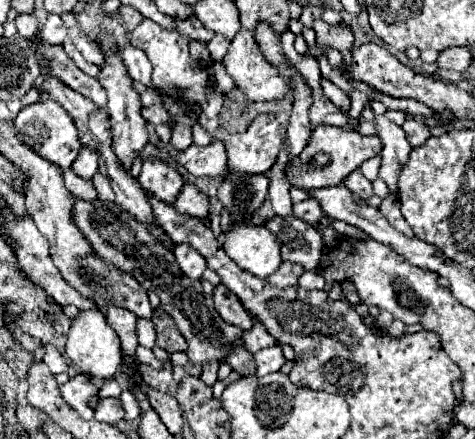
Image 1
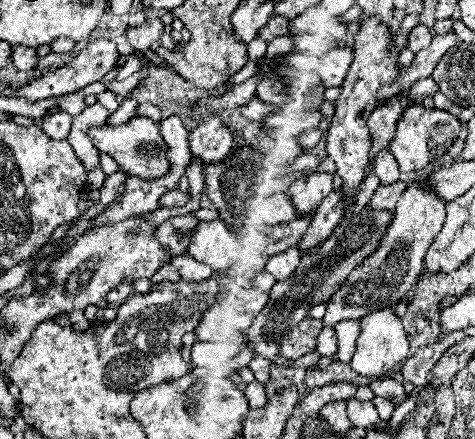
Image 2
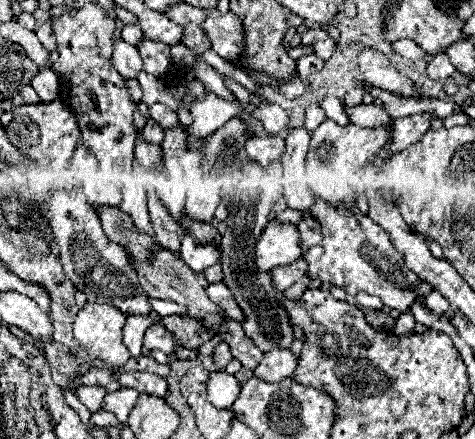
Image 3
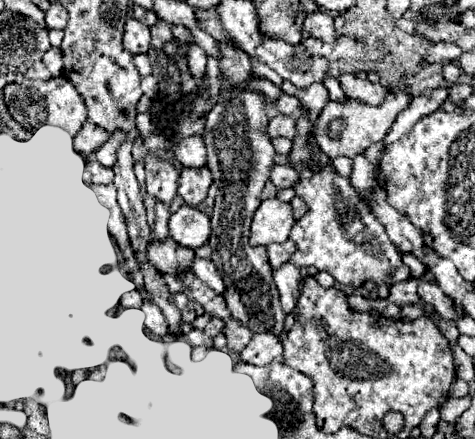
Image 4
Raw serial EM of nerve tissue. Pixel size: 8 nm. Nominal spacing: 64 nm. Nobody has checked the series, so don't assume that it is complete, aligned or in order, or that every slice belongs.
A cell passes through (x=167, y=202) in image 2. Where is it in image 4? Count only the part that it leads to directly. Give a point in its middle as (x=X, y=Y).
(x=284, y=177)

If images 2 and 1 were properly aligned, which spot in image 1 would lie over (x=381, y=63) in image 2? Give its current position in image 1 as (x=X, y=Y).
(x=92, y=57)

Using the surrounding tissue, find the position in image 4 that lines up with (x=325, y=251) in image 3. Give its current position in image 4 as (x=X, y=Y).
(x=315, y=233)

